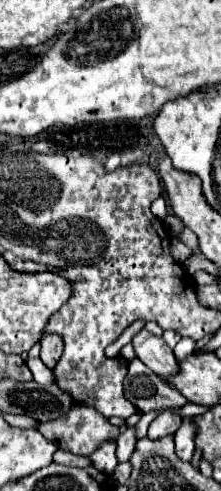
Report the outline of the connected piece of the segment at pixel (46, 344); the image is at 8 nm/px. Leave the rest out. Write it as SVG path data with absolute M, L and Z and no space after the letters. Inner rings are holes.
M45 333L39 343L41 343L41 361L49 369L53 369L55 363L59 361L61 353L63 353L63 339L55 333Z

